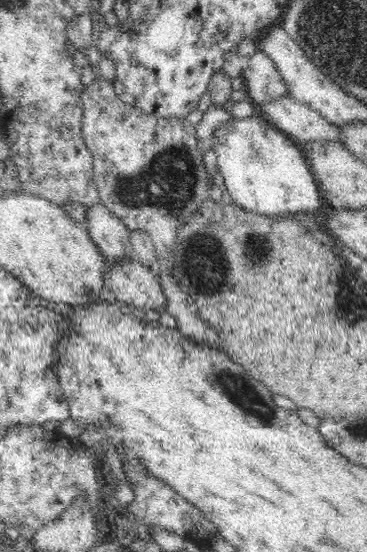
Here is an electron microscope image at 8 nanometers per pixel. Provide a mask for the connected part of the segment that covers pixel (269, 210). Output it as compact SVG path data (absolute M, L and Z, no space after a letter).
M261 115L241 119L232 116L229 122L223 122L212 131L210 147L216 153L221 186L245 209L278 216L300 210L316 212L326 207L301 146Z

